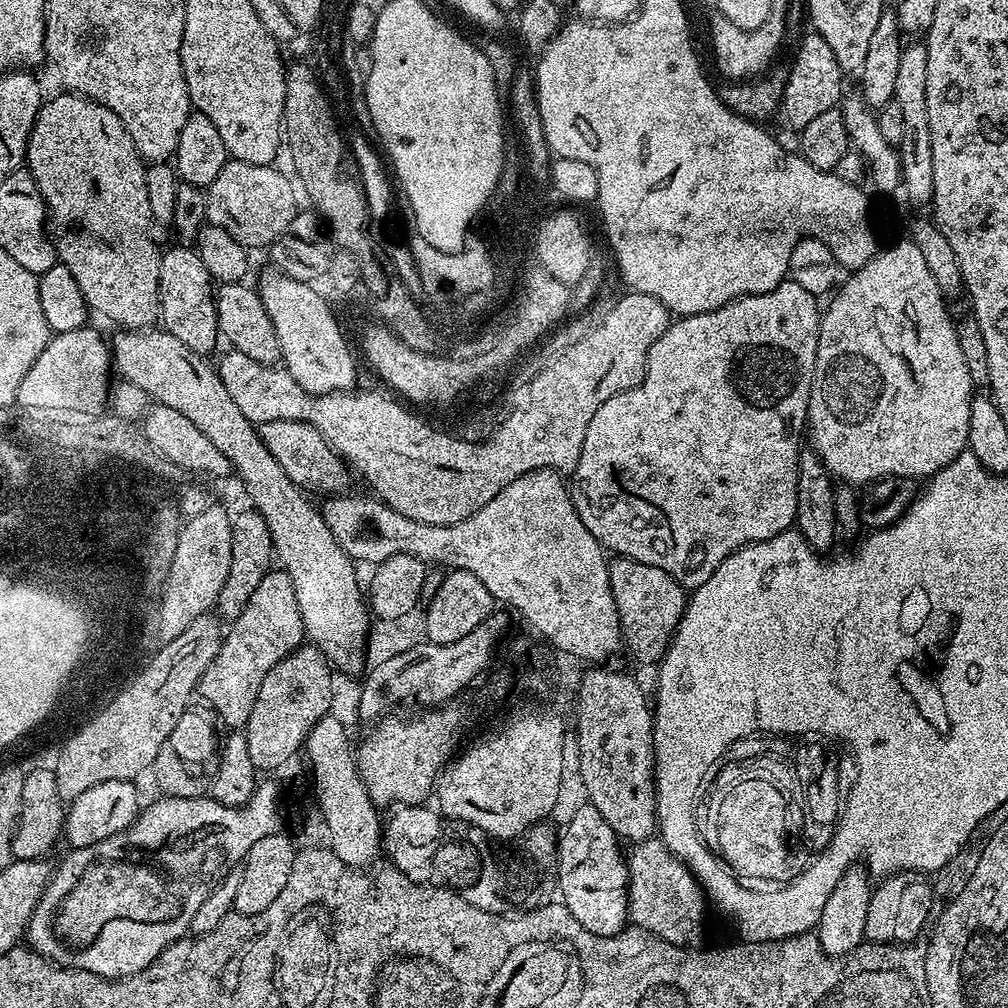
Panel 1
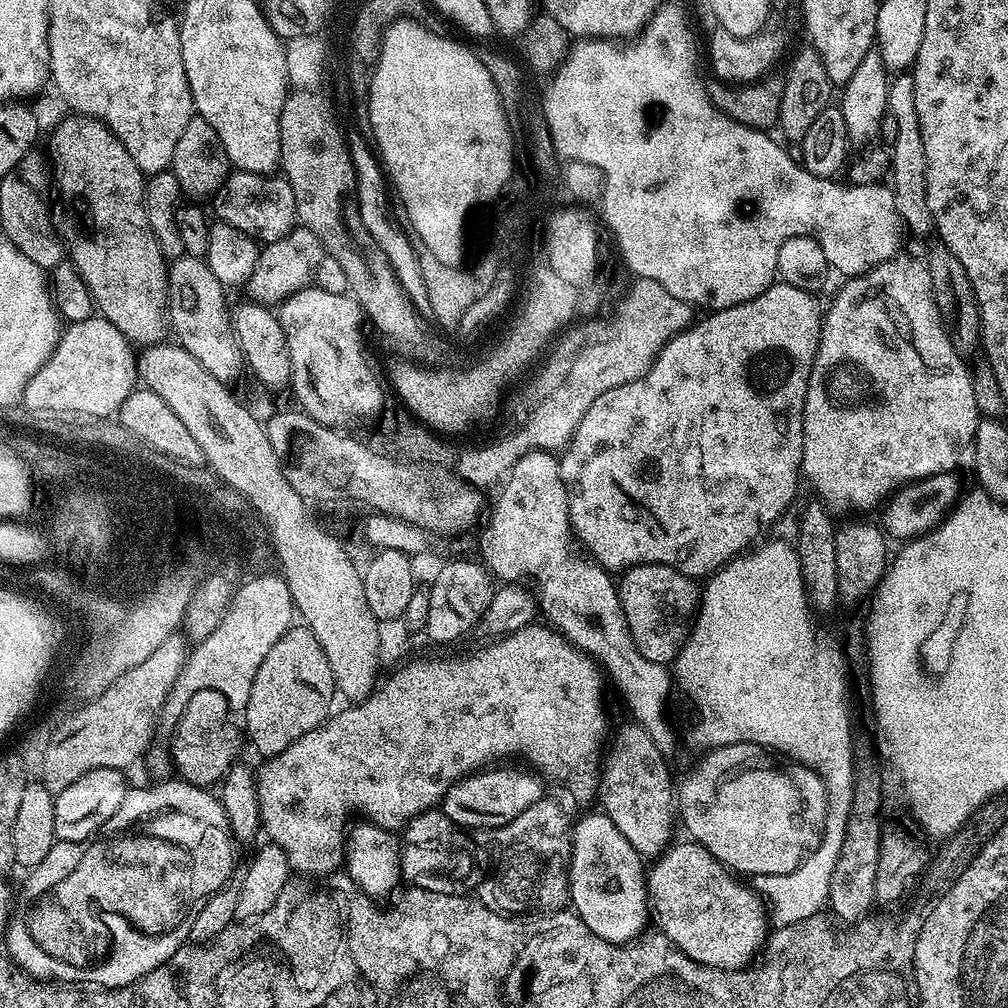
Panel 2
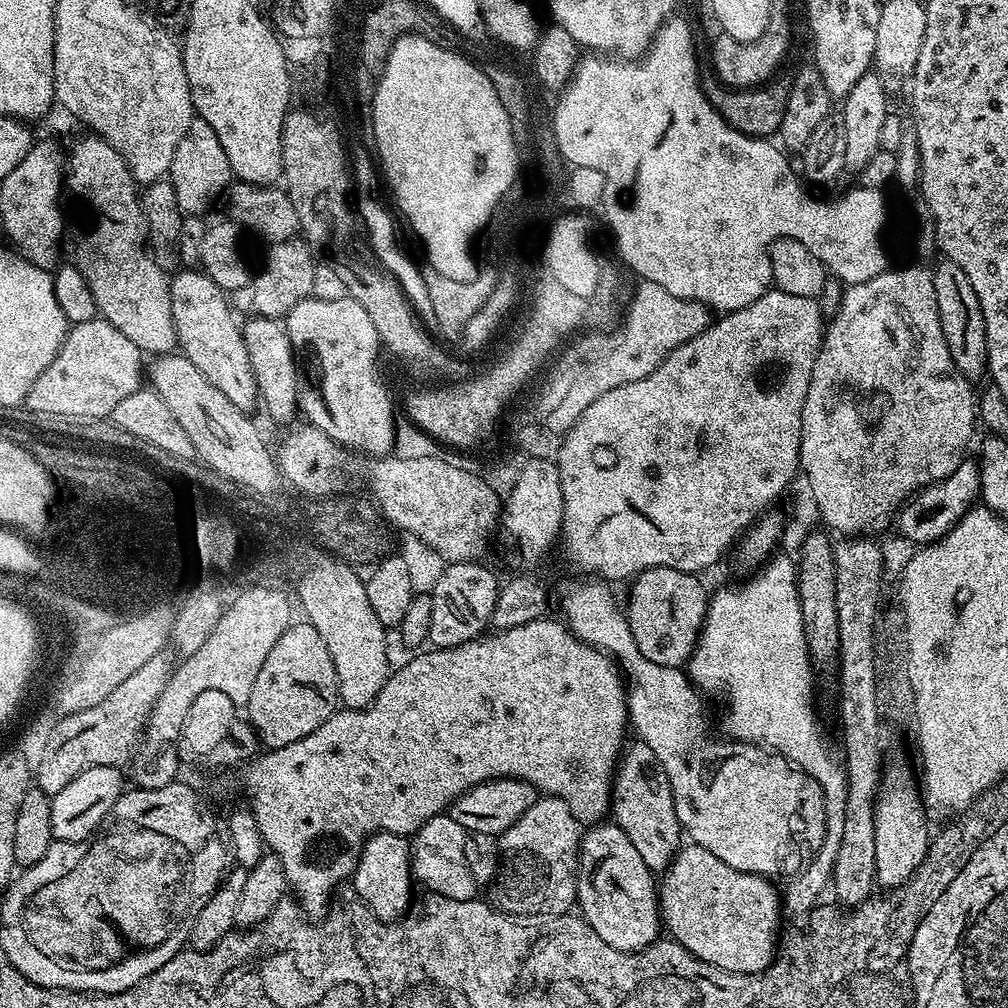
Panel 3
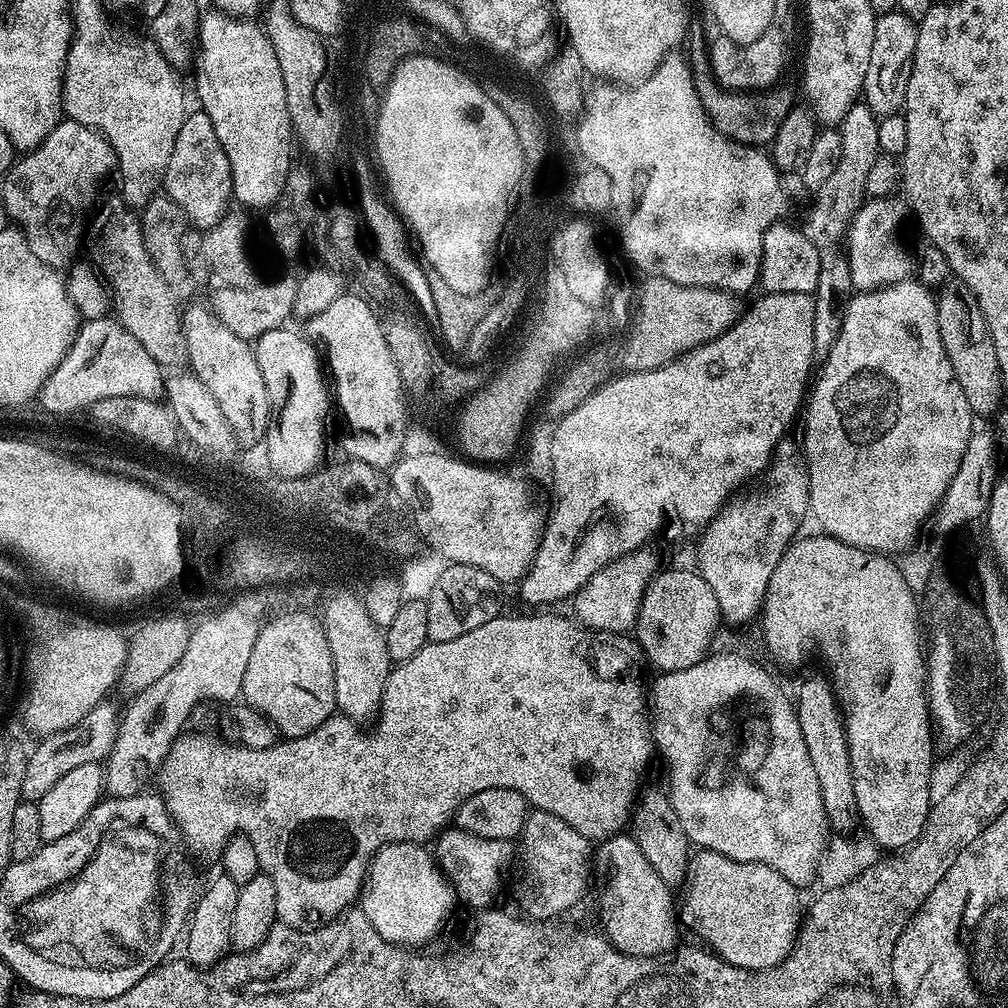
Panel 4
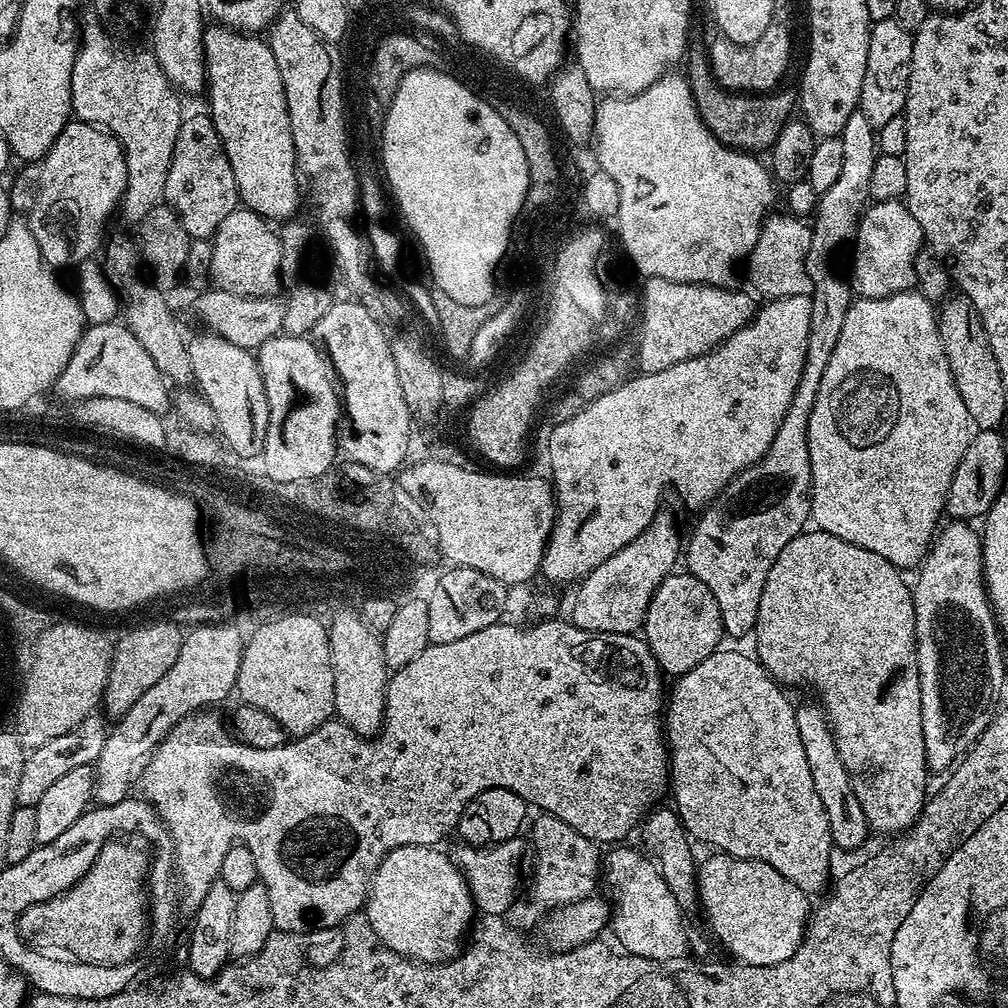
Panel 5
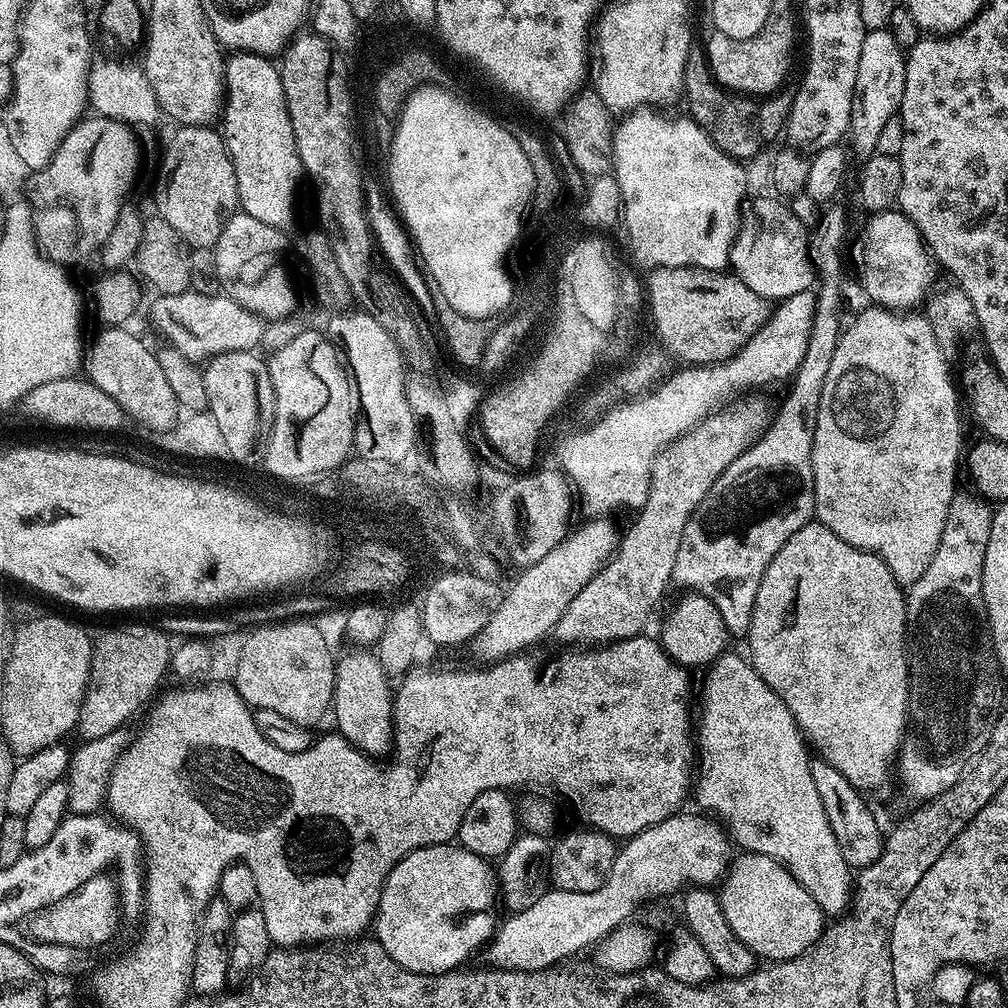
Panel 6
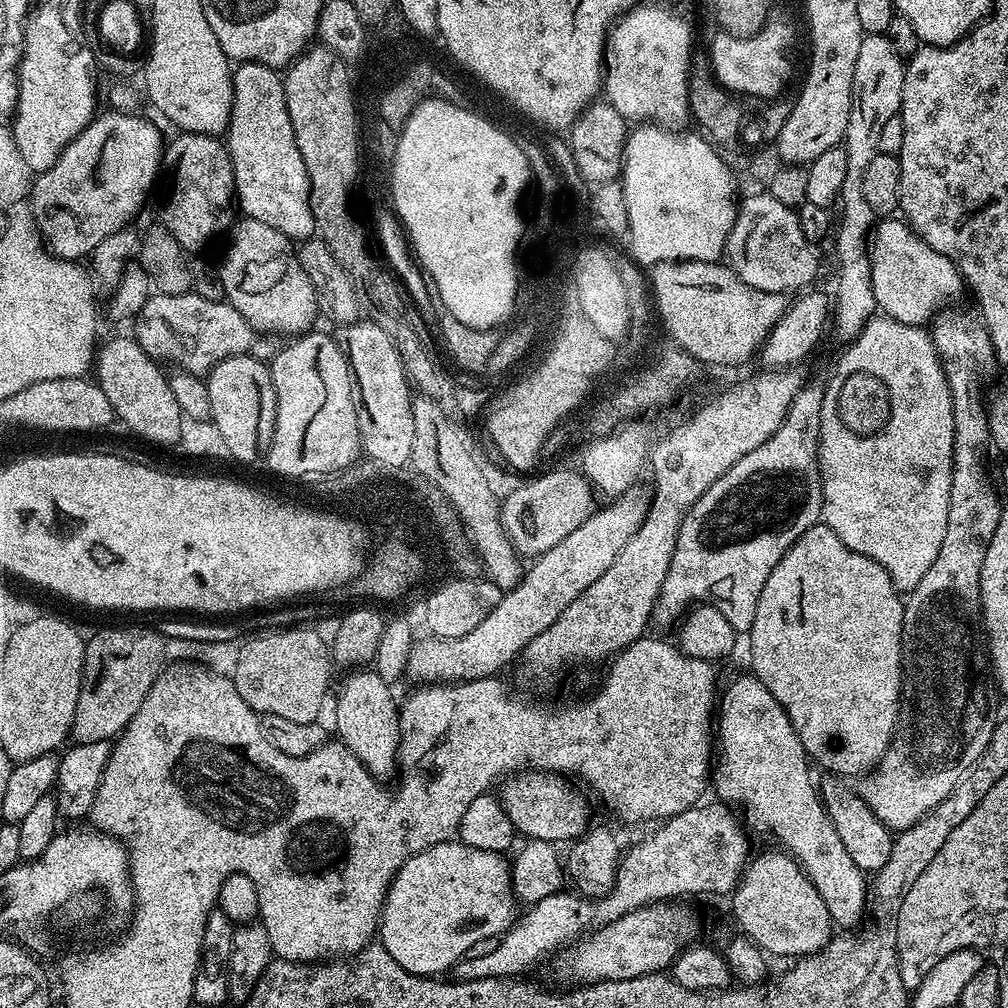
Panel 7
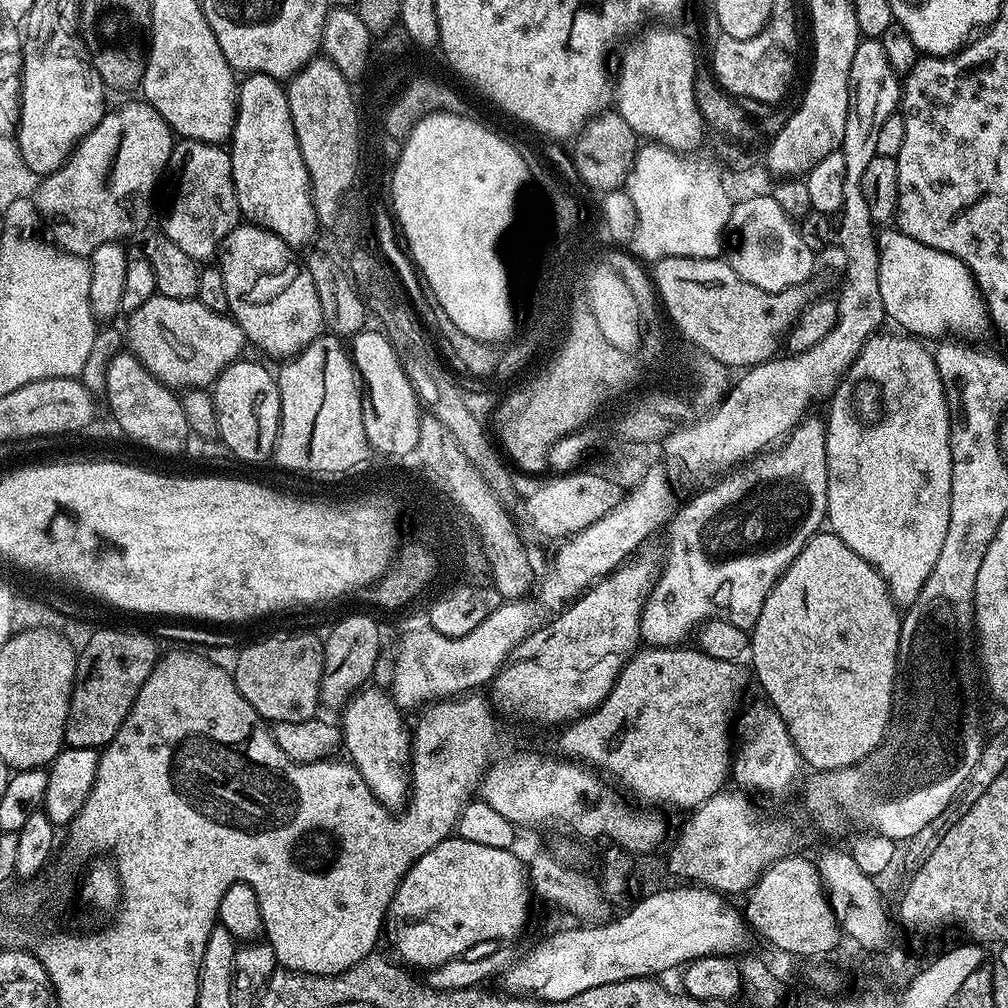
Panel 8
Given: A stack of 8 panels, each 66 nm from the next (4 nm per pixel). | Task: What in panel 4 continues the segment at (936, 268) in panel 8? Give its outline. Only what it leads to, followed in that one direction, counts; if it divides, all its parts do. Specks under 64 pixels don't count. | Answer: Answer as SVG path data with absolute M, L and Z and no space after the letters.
M895 195L865 199L855 218L848 225L846 255L852 287L856 292L873 292L876 288L897 284L913 275L913 257L909 249L907 252L900 245L900 223L904 220L904 212L906 216L906 204L903 199L896 199Z

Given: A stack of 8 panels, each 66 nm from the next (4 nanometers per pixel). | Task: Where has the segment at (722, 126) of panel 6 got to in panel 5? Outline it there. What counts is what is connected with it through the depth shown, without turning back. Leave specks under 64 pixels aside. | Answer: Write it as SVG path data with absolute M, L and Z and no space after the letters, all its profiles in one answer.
M696 38L689 39L686 64L687 60L688 85L694 94L700 120L710 130L710 134L714 134L714 138L721 140L727 148L736 148L739 152L749 154L767 153L778 134L782 134L788 121L793 119L794 109L798 104L797 93L773 90L767 94L749 94L722 87L716 81L716 75L712 73L712 61L708 59L706 44Z

